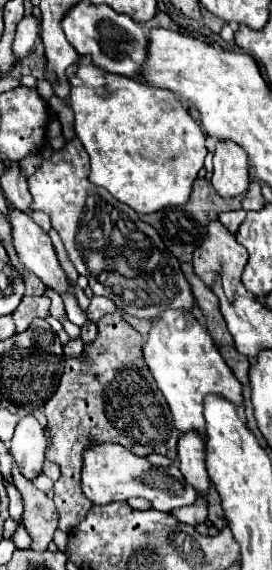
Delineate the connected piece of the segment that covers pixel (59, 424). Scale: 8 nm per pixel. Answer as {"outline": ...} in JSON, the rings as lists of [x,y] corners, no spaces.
{"outline":[[[119,311],[103,315],[97,321],[95,341],[85,345],[79,357],[65,359],[59,389],[43,407],[49,421],[47,459],[61,467],[61,477],[53,487],[53,501],[59,511],[59,529],[65,533],[71,533],[91,509],[91,501],[83,499],[83,493],[79,491],[81,461],[87,439],[119,443],[135,455],[157,451],[165,453],[171,461],[177,457],[179,431],[175,431],[167,401],[143,359],[143,343],[145,339],[121,317]]]}

